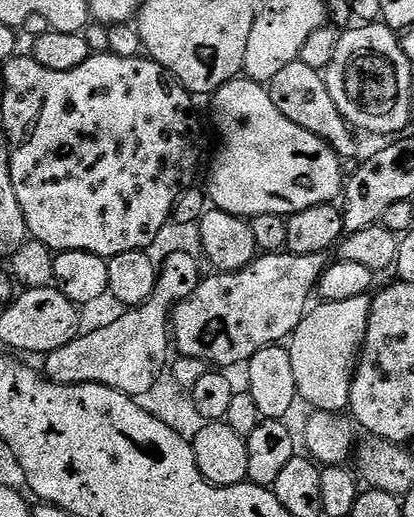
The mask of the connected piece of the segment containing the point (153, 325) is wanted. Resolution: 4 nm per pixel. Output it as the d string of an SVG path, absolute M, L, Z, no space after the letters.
M190 250L173 252L164 262L160 264L157 285L154 287L153 295L149 301L139 307L127 309L123 317L119 318L110 327L98 329L93 333L80 336L60 349L53 350L48 354L43 363L43 373L53 383L63 386L65 384L99 383L107 388L117 389L134 399L144 398L157 383L162 371L166 370L169 358L169 347L171 351L171 316L174 306L185 299L190 298L201 280L199 263L190 255Z

